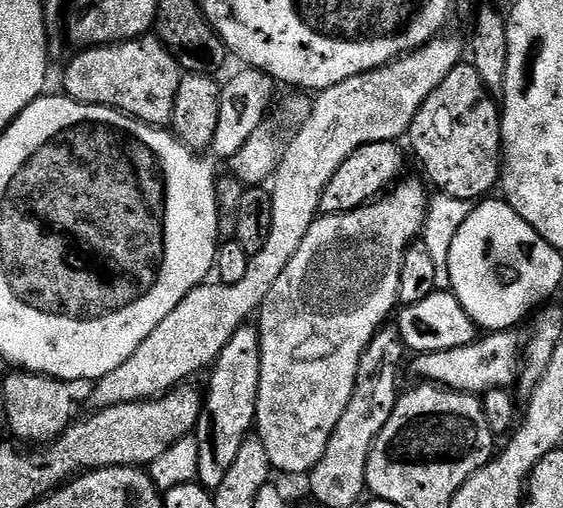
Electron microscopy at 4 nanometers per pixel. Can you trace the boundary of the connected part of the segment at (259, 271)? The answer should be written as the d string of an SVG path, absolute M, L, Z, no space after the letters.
M438 35L413 52L402 53L389 65L372 69L363 75L349 77L343 83L330 89L322 89L316 94L317 101L315 97L309 116L298 124L301 126L298 127L297 134L290 141L288 138L281 155L281 162L277 164L277 171L271 178L273 194L271 235L267 235L267 243L263 245L263 251L250 256L247 279L242 279L234 285L202 283L194 287L181 300L179 307L175 307L175 311L171 311L171 315L167 315L167 319L163 319L163 323L159 323L159 327L155 327L155 331L151 331L147 339L143 339L135 355L131 355L131 359L127 359L123 367L115 367L111 375L103 375L96 381L92 386L94 410L106 409L112 405L126 405L132 401L147 401L162 396L169 390L177 388L178 385L188 382L192 378L189 377L192 373L197 373L200 369L208 370L212 366L217 356L223 351L223 347L227 347L227 339L231 339L231 335L235 335L235 331L239 331L239 327L252 318L249 317L252 313L254 316L260 310L271 287L275 287L275 279L279 279L279 275L287 271L287 263L291 263L295 251L299 251L299 243L307 239L307 231L311 231L314 221L321 213L323 191L327 191L327 183L331 183L331 175L335 175L335 171L343 167L348 157L355 151L359 151L359 147L380 141L396 142L404 138L409 132L419 107L423 107L431 91L435 91L435 87L439 87L439 83L443 83L443 79L447 79L447 75L451 75L451 71L455 71L455 67L462 64L460 43L453 37L445 36Z

